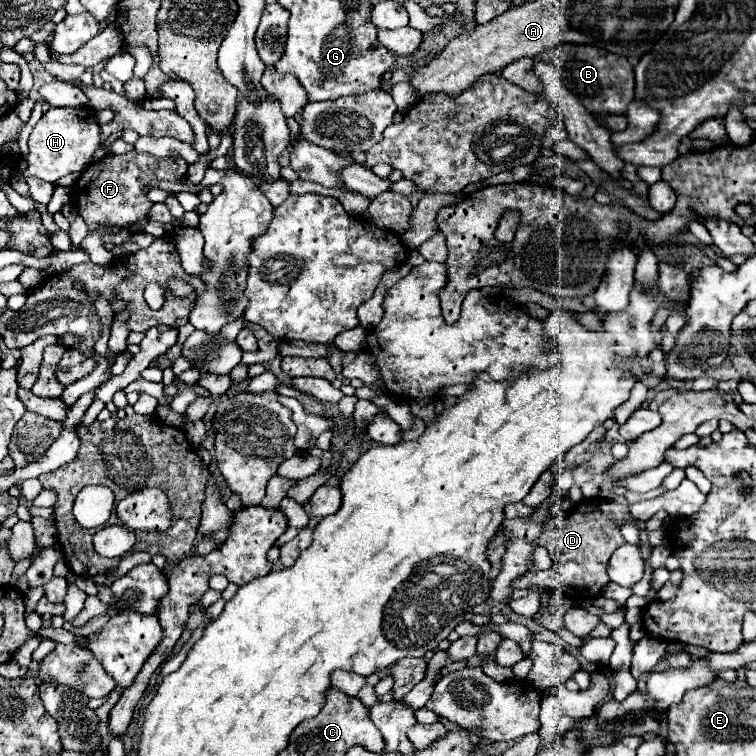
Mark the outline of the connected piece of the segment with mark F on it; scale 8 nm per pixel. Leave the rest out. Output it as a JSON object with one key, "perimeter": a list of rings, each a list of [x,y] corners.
{"perimeter":[[[135,150],[123,156],[107,154],[103,160],[97,160],[83,170],[73,190],[73,204],[87,222],[89,230],[95,230],[95,226],[101,222],[113,226],[125,226],[145,218],[149,208],[153,206],[147,200],[147,190],[151,182],[183,180],[185,174],[187,174],[185,160],[161,160],[151,154],[139,154]]]}

